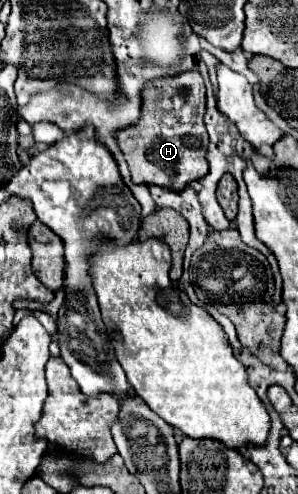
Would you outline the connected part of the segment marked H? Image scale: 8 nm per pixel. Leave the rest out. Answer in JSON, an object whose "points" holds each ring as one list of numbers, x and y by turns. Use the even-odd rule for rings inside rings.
{"points":[[183,71,173,77,159,77,145,83,141,91,139,121,133,127,121,129,117,135,117,145,129,165,131,181,181,191,187,183,205,177,209,173,209,163,203,147,207,147,209,137,203,115,205,83,199,71]]}

